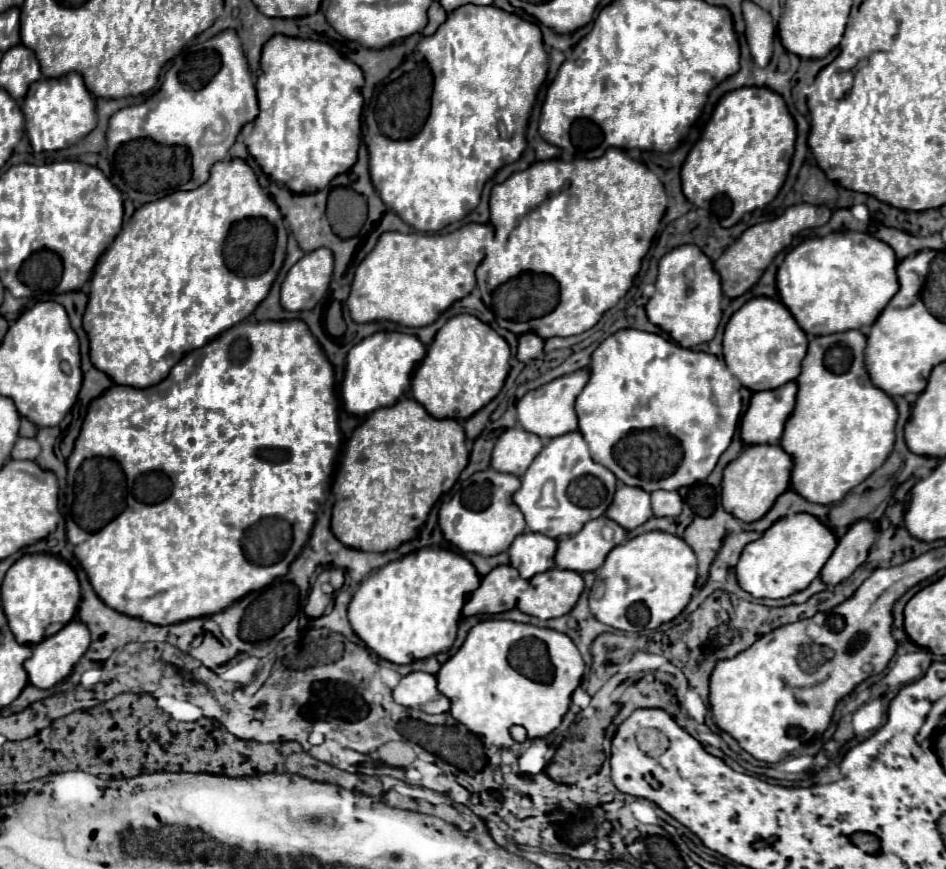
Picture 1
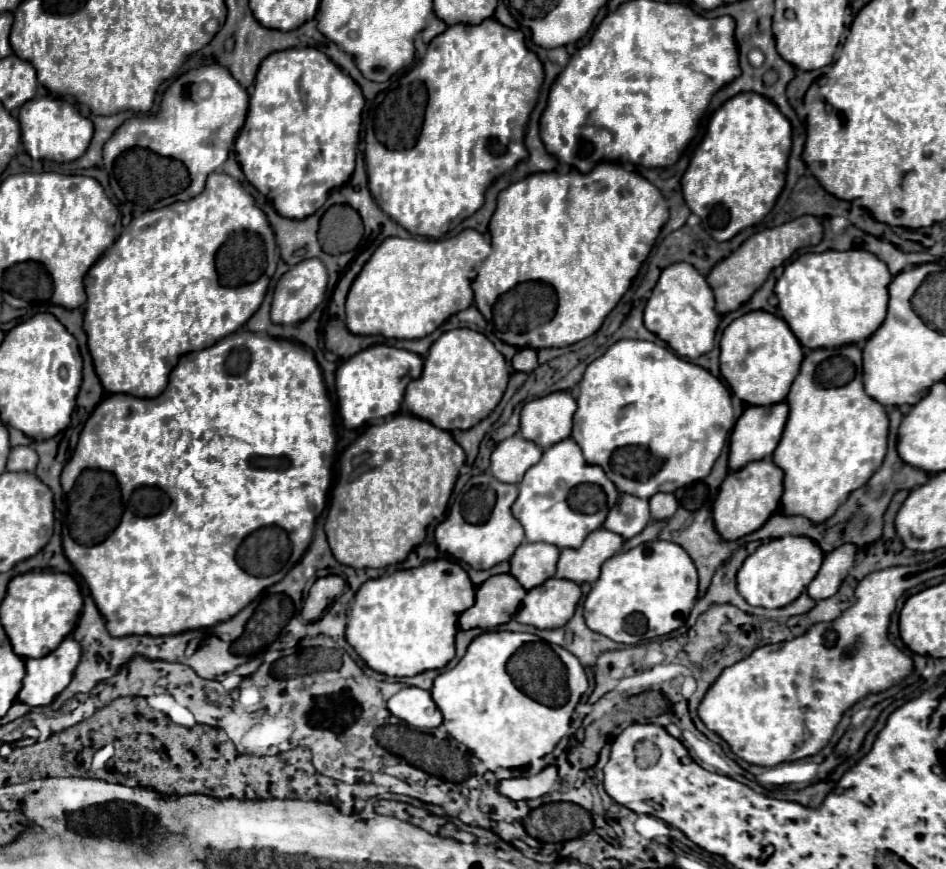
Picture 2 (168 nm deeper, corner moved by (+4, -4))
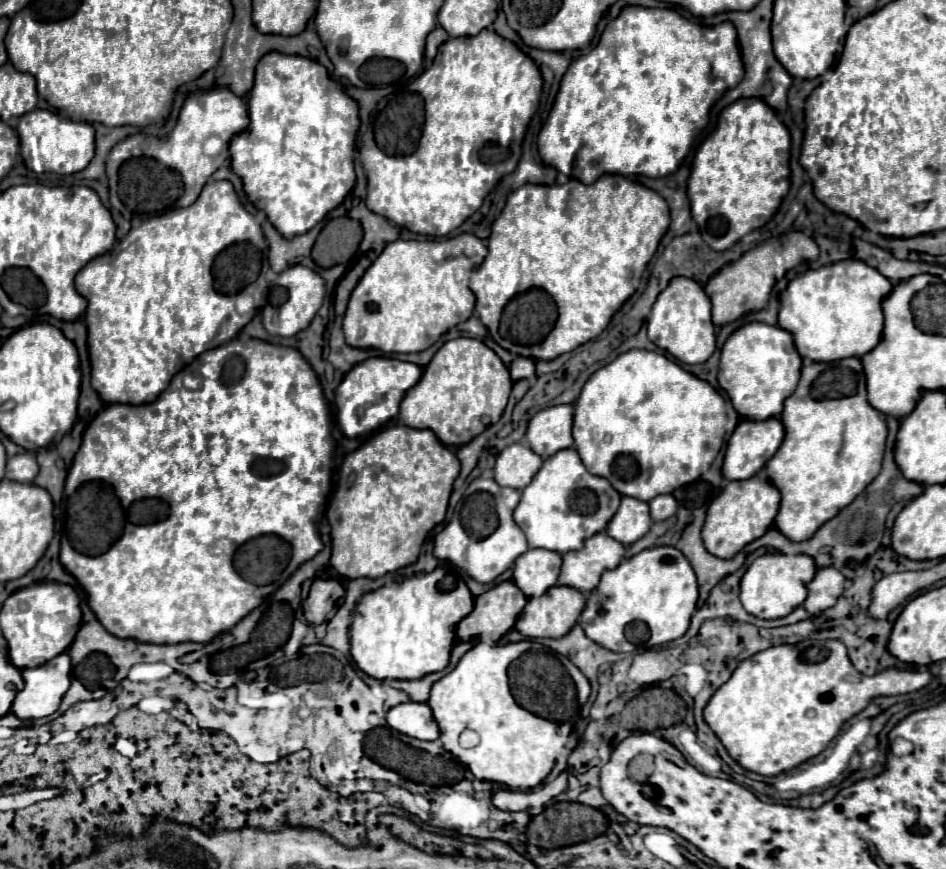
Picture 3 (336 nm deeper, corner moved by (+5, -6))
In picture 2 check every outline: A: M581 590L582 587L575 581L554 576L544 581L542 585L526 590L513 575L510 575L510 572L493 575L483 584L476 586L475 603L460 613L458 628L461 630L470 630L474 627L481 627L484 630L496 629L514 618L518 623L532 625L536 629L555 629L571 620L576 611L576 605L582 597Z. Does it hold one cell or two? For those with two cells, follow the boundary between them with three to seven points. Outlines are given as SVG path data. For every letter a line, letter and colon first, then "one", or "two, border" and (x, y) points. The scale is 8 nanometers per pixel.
A: two, border (527, 590), (519, 608), (514, 613), (514, 617)

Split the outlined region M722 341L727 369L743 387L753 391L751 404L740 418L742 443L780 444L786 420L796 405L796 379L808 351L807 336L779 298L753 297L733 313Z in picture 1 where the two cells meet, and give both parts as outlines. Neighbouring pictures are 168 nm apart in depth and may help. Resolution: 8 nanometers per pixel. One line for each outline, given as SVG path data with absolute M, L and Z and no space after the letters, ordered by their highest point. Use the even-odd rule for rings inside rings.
M753 297L733 313L723 333L725 365L753 393L796 382L808 351L807 336L779 298Z
M788 382L778 389L753 393L749 408L740 418L744 446L780 444L786 420L796 405L797 390L796 382Z

